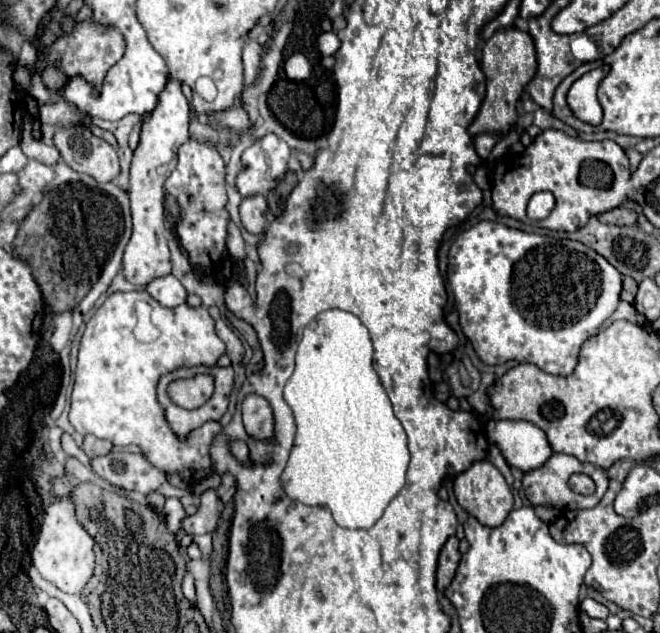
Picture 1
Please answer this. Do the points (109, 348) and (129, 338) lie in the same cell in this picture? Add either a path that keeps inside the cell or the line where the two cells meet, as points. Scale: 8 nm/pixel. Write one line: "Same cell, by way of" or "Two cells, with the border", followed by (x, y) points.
Same cell, by way of (117, 353)

